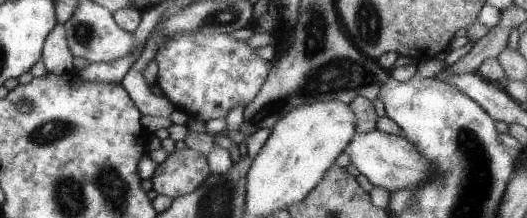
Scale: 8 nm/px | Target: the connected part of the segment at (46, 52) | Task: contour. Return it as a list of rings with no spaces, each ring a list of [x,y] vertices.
[[[58,22],[42,47],[41,59],[46,65],[47,73],[61,75],[65,72],[71,72],[73,70],[74,56],[70,50],[66,28],[62,22]]]

